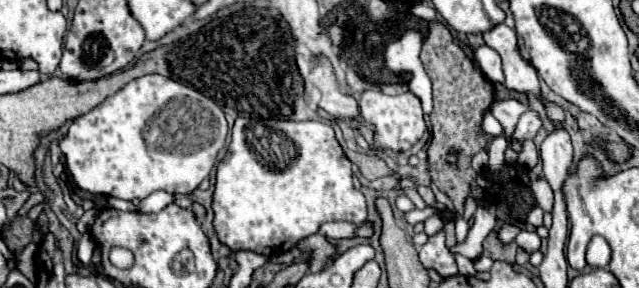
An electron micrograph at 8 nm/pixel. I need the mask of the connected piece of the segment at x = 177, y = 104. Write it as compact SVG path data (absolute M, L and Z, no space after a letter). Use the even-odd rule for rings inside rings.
M145 75L77 117L59 141L59 149L77 189L133 201L159 189L171 195L195 191L209 177L225 137L225 113L209 97L169 77ZM167 143L175 143L175 149L165 149Z

